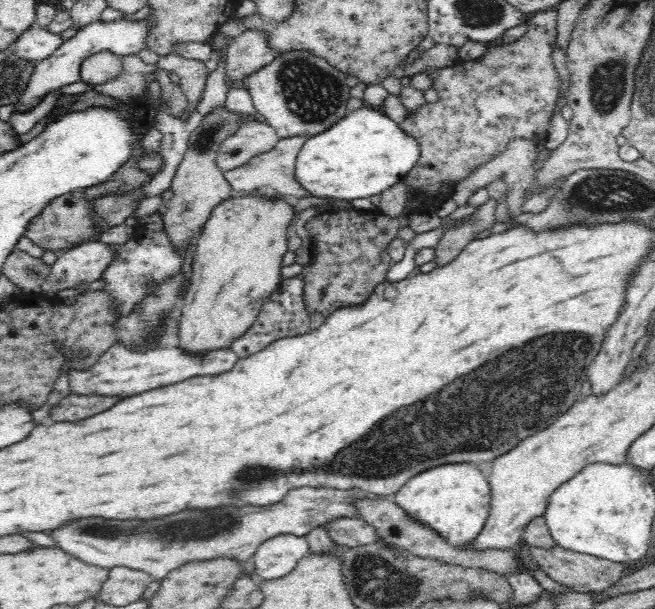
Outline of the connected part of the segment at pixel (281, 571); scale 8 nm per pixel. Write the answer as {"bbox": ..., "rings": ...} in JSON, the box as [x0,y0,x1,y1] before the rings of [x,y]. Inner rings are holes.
{"bbox":[252,535,311,580],"rings":[[[280,535],[260,544],[252,557],[256,579],[272,580],[287,576],[311,552],[305,537]]]}

